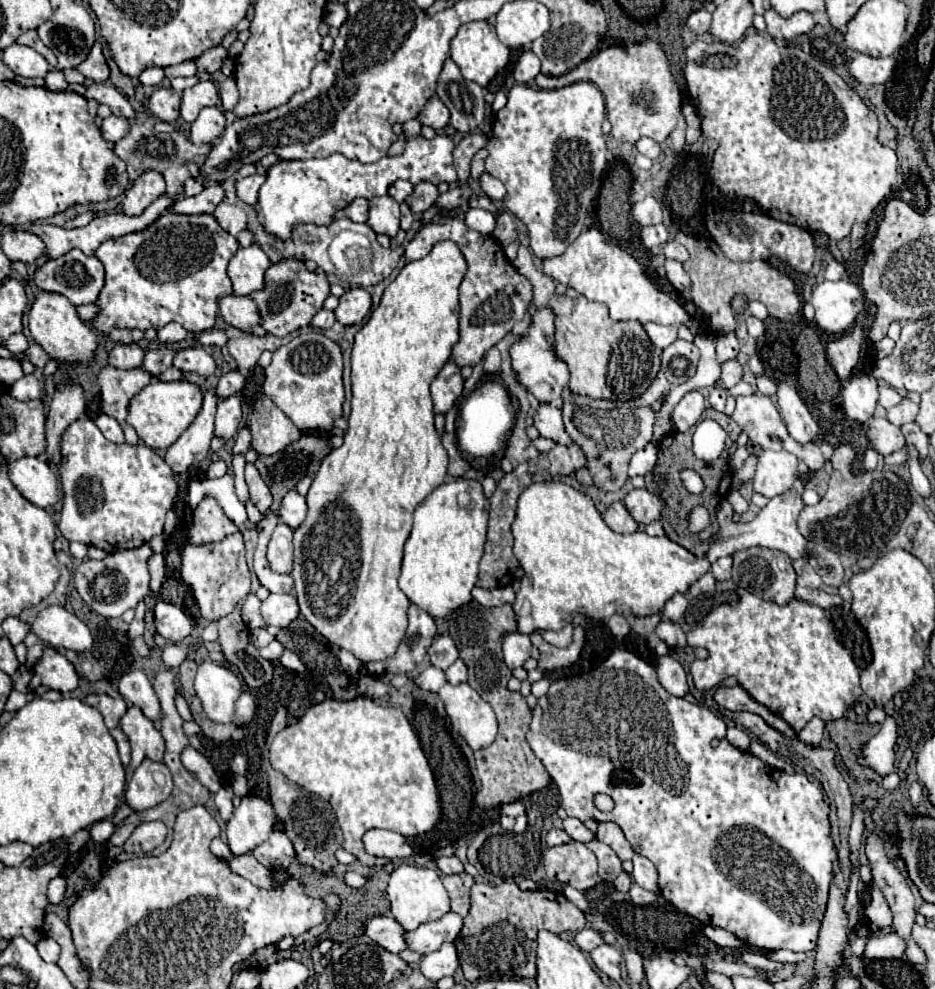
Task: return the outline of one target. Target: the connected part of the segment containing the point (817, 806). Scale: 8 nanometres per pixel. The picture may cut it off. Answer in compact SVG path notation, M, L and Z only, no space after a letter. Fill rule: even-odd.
M614 650L606 662L602 662L598 668L594 668L588 674L576 676L576 678L564 678L556 680L548 694L538 698L536 708L532 710L532 724L528 728L528 744L532 746L534 754L542 760L544 768L548 770L552 782L556 784L560 792L560 806L566 810L568 816L586 820L594 818L598 822L616 822L624 834L630 846L634 848L636 854L646 856L650 862L654 862L658 874L660 874L660 892L666 902L674 904L678 910L694 916L696 920L706 924L704 914L708 916L712 926L720 926L736 934L742 942L756 946L756 948L766 948L766 950L792 950L792 952L810 952L816 948L818 940L818 930L820 922L826 910L826 900L828 900L828 884L832 880L832 874L838 872L838 854L830 838L830 822L828 822L828 804L822 794L822 786L818 782L812 782L806 774L784 774L776 768L766 766L760 758L752 756L750 752L742 752L728 744L724 740L726 736L726 724L720 716L716 716L714 710L686 702L682 696L688 694L688 684L686 684L686 672L678 660L674 660L670 654L658 656L654 668L638 658L630 650ZM718 738L720 744L714 748L712 740ZM616 770L630 770L634 776L634 784L620 784L612 778L612 772ZM594 794L608 794L614 800L614 810L612 812L600 812L594 806Z

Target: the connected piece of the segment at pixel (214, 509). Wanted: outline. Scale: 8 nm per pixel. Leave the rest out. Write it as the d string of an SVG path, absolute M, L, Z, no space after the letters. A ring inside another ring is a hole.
M204 498L196 510L194 510L194 522L190 530L190 542L192 544L204 544L204 542L216 542L224 536L236 532L236 524L226 518L226 514L220 510L214 498Z

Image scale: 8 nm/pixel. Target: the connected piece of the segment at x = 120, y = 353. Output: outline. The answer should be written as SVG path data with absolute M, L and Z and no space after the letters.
M128 344L128 346L114 346L110 352L110 366L120 368L120 370L134 370L140 368L144 362L144 350L138 344Z

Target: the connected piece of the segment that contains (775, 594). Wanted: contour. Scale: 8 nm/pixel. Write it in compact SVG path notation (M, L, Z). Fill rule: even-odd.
M748 548L744 552L734 552L734 568L732 568L732 580L752 592L754 596L776 602L776 604L788 604L794 598L796 588L796 572L792 568L792 560L780 552L780 550L766 550L766 548Z

